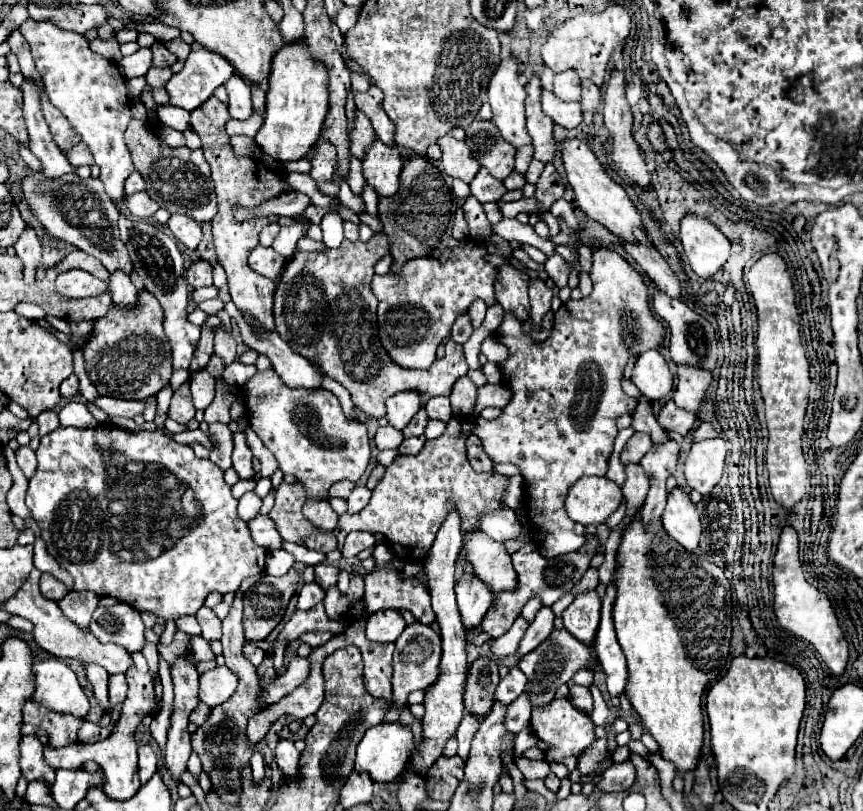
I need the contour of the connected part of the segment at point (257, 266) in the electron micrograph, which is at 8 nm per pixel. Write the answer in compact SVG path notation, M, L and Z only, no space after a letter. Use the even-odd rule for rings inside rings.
M256 246L256 248L250 252L250 256L248 256L248 266L250 266L254 272L258 272L258 274L270 278L270 280L274 280L274 278L282 272L282 268L284 268L284 258L278 256L278 254L274 252L274 248Z

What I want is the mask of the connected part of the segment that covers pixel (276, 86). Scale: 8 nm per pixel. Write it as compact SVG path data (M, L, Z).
M304 42L284 44L272 60L270 88L266 92L266 118L256 134L262 152L278 162L296 162L304 158L318 142L324 116L328 112L328 72L314 62Z

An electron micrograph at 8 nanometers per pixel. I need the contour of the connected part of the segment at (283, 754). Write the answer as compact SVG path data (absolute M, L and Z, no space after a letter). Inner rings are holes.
M280 740L276 746L276 760L286 780L300 780L300 752L290 740Z

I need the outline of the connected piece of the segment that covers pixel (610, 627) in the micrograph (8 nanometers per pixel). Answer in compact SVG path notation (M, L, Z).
M614 582L608 584L606 596L602 600L602 620L596 634L596 654L600 658L602 670L606 674L606 684L610 696L622 696L626 692L626 680L628 680L628 668L626 658L622 654L622 648L616 640L614 624L612 624L612 600L614 600Z

